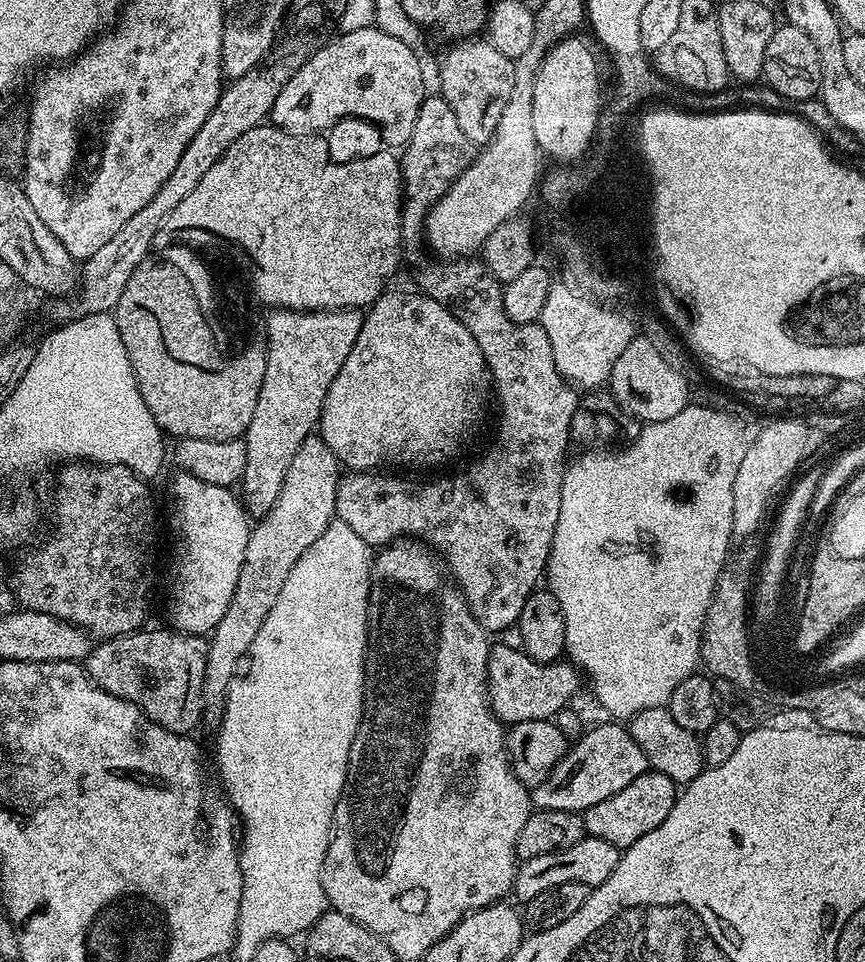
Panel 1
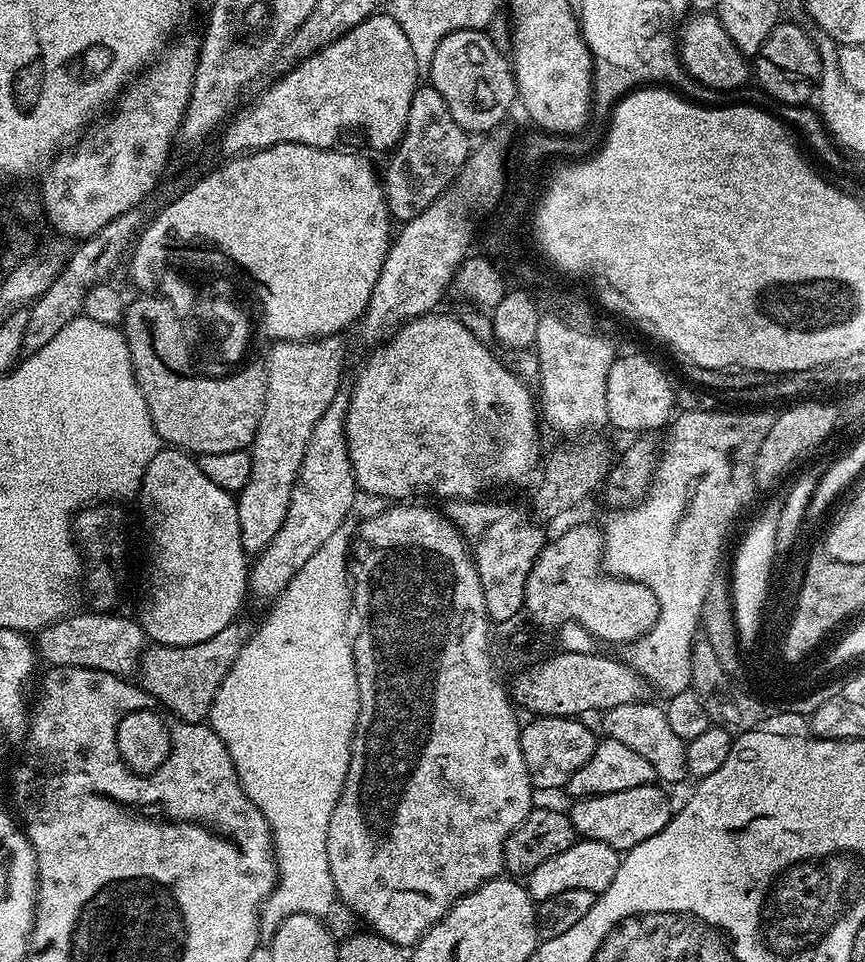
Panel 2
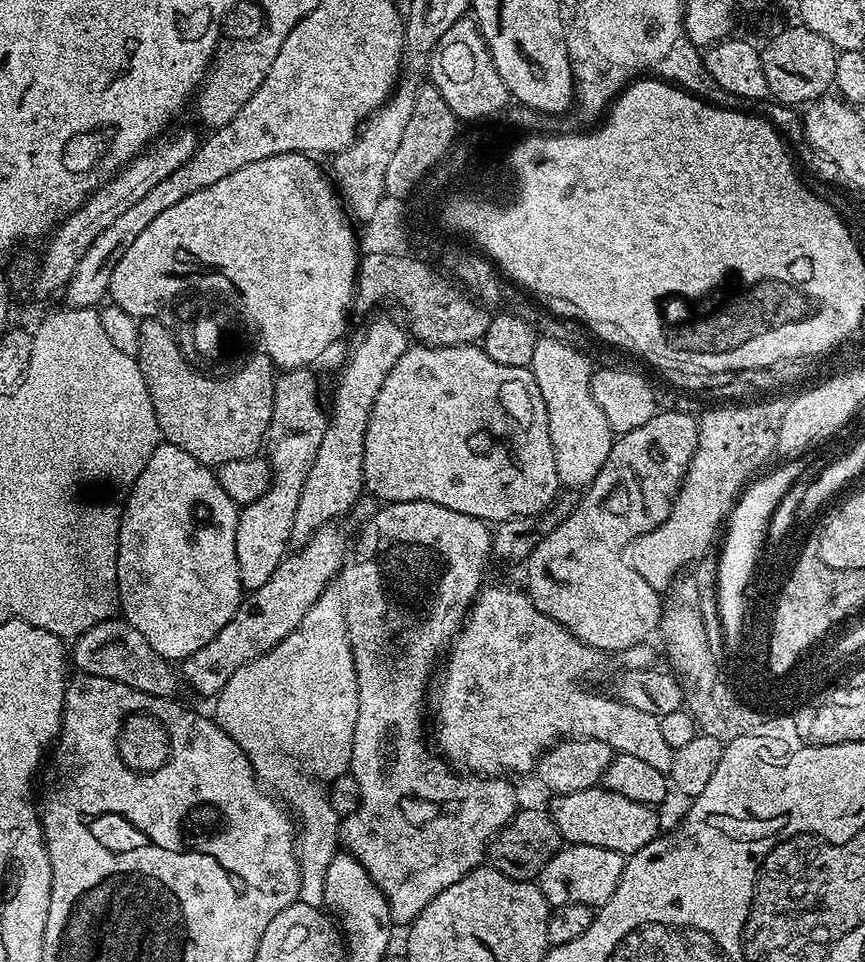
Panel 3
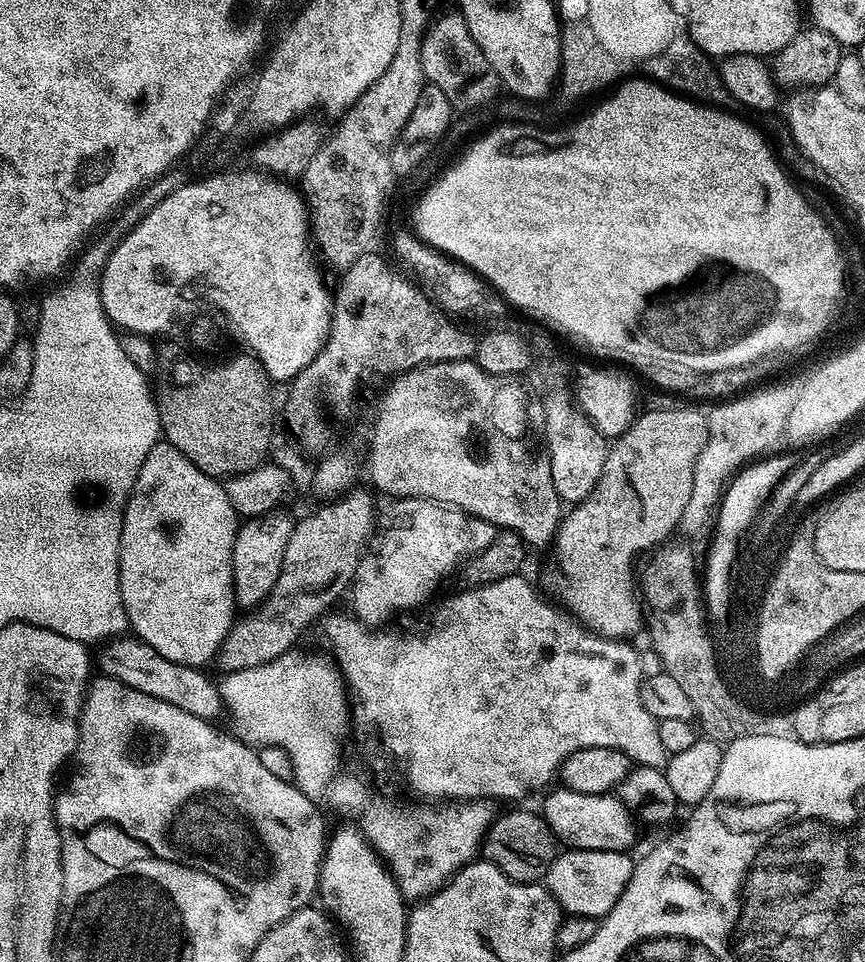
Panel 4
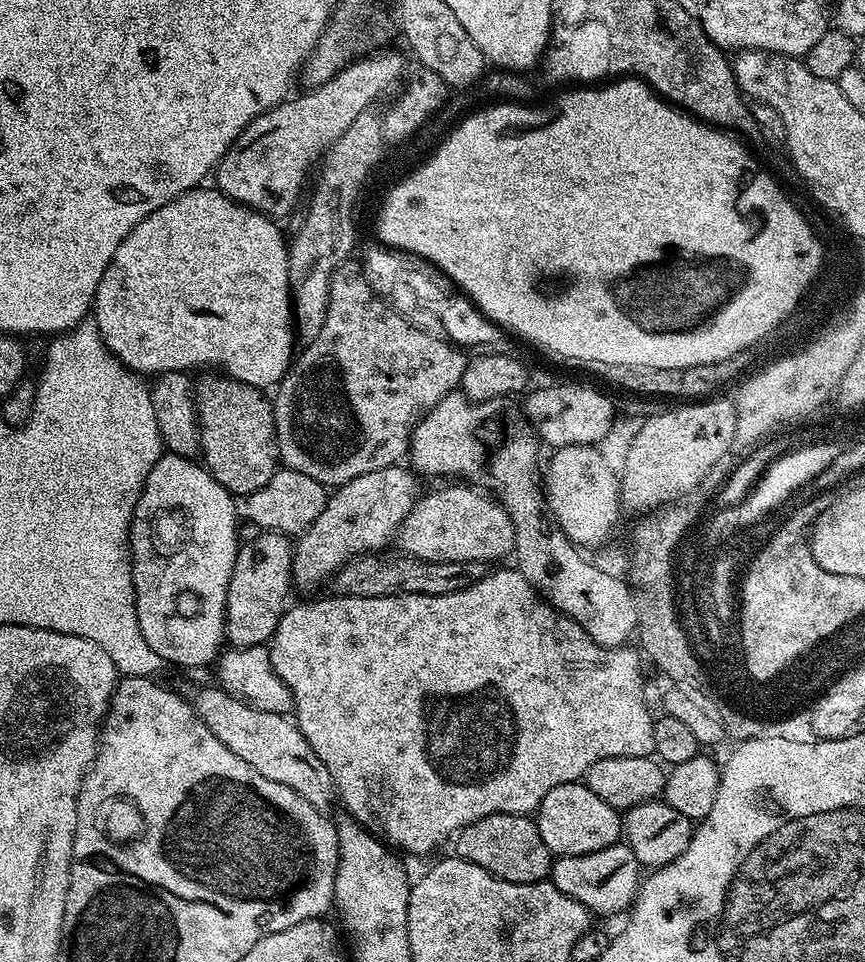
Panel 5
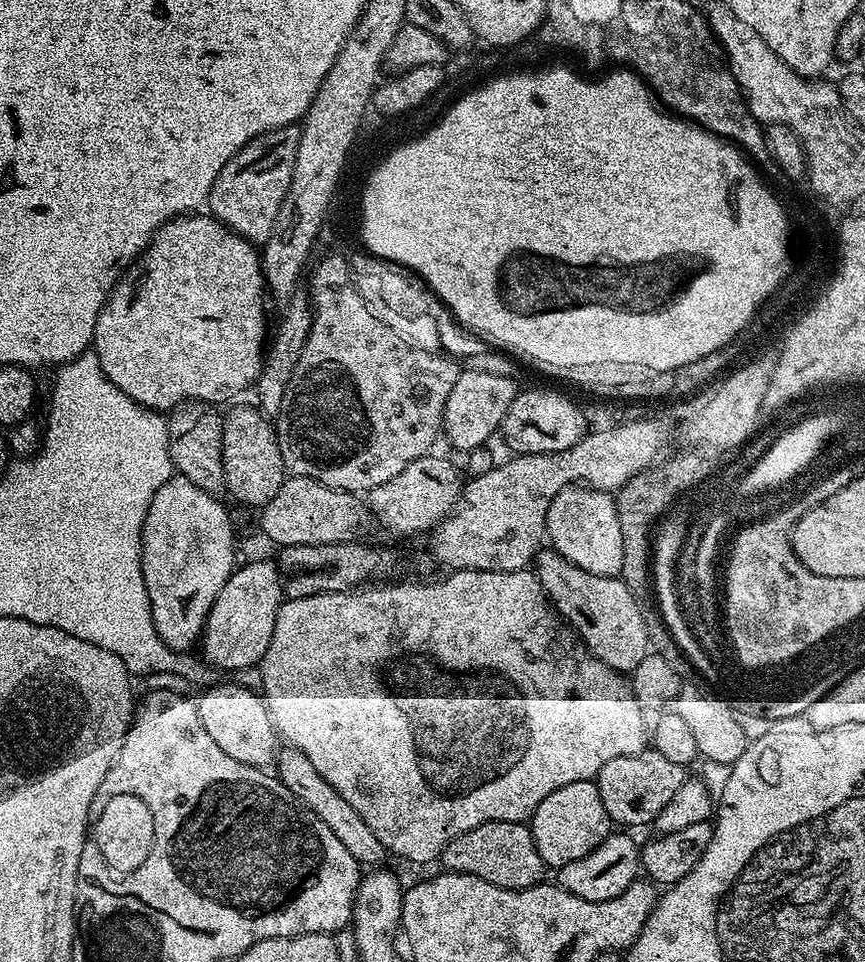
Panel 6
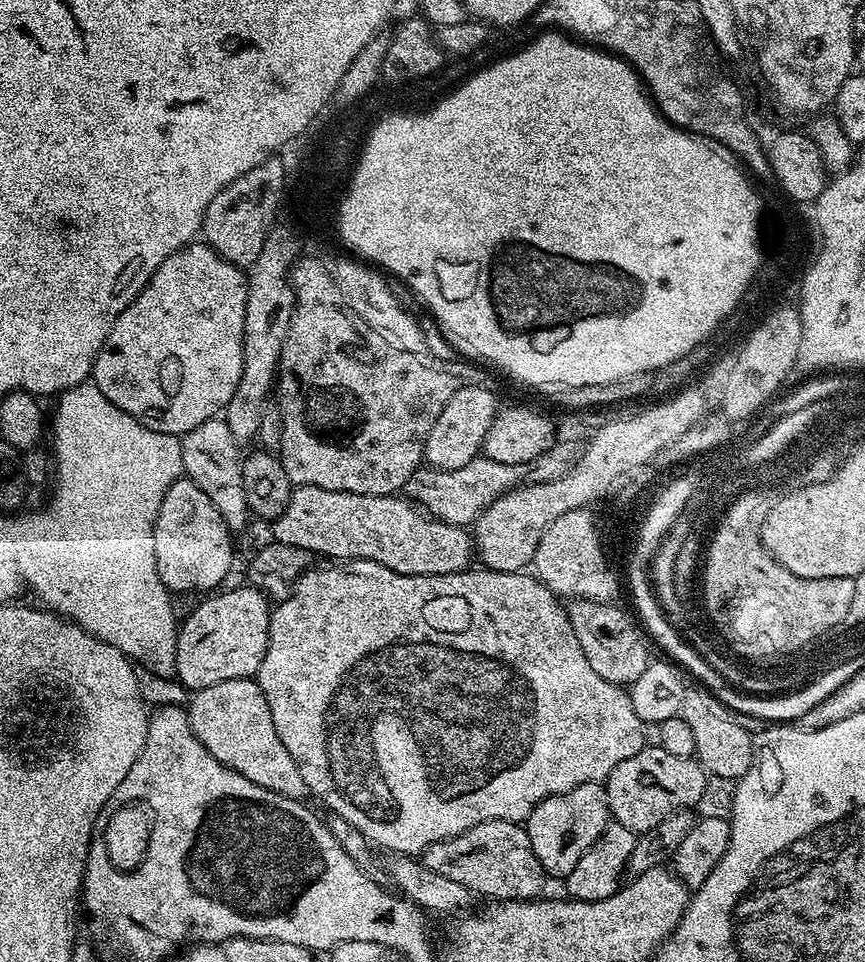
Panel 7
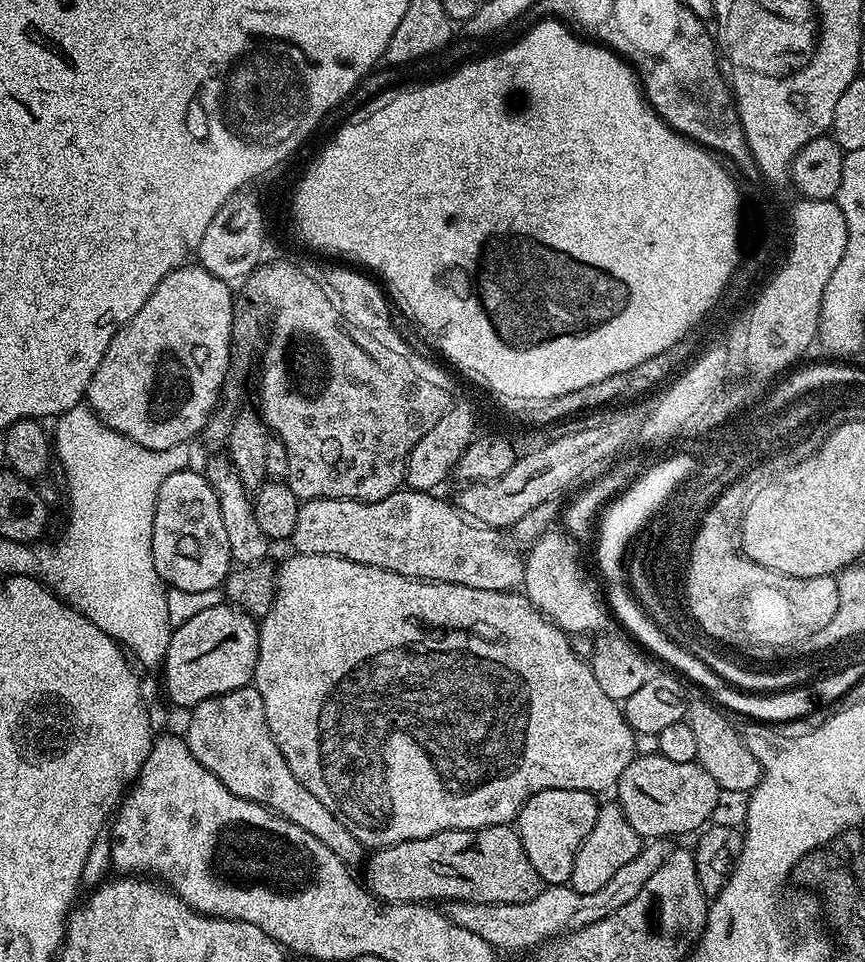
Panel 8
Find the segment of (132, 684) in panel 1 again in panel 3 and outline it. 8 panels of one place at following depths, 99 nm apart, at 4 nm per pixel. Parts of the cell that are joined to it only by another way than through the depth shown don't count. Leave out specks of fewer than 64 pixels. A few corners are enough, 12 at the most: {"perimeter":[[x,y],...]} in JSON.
{"perimeter":[[318,529],[182,662],[200,696],[295,630],[349,541]]}

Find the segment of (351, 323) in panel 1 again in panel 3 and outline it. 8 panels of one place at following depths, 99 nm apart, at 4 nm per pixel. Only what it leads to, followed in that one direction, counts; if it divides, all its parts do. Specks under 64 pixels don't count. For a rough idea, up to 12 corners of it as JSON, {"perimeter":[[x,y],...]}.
{"perimeter":[[311,367],[277,375],[268,489],[240,508],[241,589],[290,552],[328,416]]}

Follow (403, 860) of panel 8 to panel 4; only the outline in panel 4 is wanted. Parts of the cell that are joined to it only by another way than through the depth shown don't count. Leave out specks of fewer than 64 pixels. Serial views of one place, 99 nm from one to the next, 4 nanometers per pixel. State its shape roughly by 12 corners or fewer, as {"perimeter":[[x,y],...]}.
{"perimeter":[[497,815],[483,859],[519,884],[543,881],[558,841],[543,815]]}

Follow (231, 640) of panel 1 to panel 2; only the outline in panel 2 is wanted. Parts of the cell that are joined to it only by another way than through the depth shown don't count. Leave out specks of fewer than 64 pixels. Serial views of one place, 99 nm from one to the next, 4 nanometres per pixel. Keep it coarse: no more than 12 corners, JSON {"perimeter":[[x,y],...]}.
{"perimeter":[[347,391],[310,434],[286,522],[251,561],[275,601],[349,519]]}

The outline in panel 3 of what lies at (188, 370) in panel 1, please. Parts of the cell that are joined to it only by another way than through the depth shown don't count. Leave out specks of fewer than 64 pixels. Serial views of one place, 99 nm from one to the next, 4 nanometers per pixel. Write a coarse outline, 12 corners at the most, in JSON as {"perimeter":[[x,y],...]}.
{"perimeter":[[167,332],[138,359],[160,435],[209,466],[265,447],[277,378],[187,377]]}

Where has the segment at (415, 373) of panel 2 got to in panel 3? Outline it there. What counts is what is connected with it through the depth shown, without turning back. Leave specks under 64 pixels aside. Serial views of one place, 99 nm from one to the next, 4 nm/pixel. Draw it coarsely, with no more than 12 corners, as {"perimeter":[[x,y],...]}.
{"perimeter":[[417,343],[386,374],[364,486],[485,522],[558,478],[529,367]]}

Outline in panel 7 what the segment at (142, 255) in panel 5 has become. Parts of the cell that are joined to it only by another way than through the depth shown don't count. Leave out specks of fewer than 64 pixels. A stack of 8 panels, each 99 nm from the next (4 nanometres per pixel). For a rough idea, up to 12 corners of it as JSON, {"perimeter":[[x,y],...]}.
{"perimeter":[[203,242],[118,314],[91,383],[181,438],[242,378],[248,277]]}

